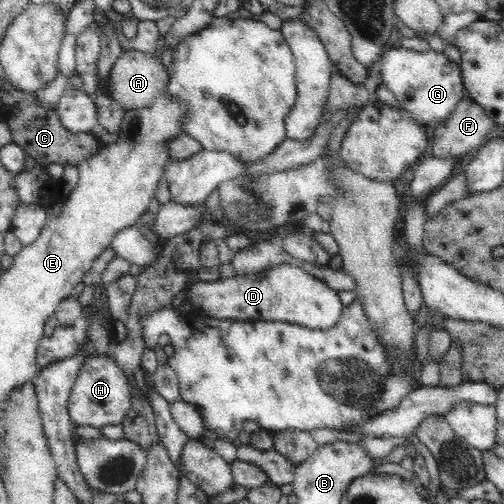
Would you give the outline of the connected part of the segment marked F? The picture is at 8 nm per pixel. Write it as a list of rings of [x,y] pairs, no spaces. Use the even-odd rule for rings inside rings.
[[[466,92],[448,118],[435,125],[432,155],[465,162],[473,154],[472,150],[492,135],[495,126],[494,119]]]

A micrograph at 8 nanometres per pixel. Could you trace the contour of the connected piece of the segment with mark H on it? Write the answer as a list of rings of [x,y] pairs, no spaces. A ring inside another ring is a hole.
[[[112,351],[110,354],[106,354],[106,356],[96,356],[95,353],[88,355],[86,360],[81,364],[68,400],[68,412],[72,422],[76,426],[90,426],[97,429],[104,428],[104,426],[110,426],[110,424],[121,425],[130,405],[131,392],[129,383],[127,382],[123,370],[120,370],[117,362],[114,362]]]

